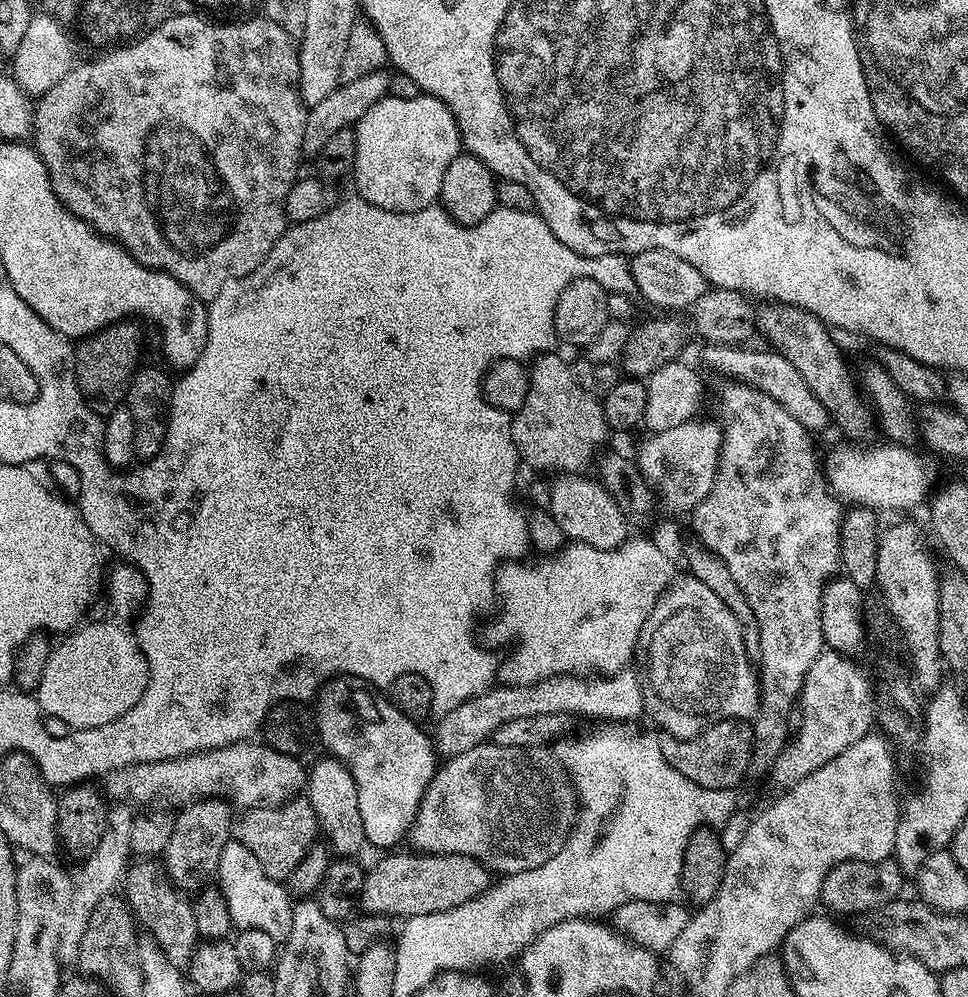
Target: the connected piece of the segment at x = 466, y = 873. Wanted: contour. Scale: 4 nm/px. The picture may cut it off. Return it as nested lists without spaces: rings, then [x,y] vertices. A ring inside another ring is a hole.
[[[412,850],[400,851],[381,855],[384,857],[373,868],[369,867],[365,871],[358,897],[359,907],[361,904],[365,913],[388,914],[391,913],[391,908],[408,908],[408,916],[438,914],[442,910],[450,910],[462,902],[478,898],[494,880],[493,873],[469,856],[434,856],[417,854]]]

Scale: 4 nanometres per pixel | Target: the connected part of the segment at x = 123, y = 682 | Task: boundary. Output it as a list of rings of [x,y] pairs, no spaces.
[[[92,622],[85,623],[78,629],[65,635],[63,640],[57,647],[56,645],[49,651],[46,669],[43,670],[42,678],[39,680],[39,686],[36,689],[36,701],[40,706],[41,711],[56,718],[58,721],[68,725],[73,731],[84,731],[86,729],[101,728],[102,725],[108,725],[110,721],[117,720],[127,710],[133,709],[134,706],[141,701],[142,695],[146,692],[146,686],[149,685],[149,664],[148,658],[144,656],[140,650],[140,645],[137,643],[131,631],[126,632],[122,627],[110,622]]]

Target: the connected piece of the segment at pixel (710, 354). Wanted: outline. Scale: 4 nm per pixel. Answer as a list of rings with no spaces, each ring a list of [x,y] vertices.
[[[705,343],[703,347],[704,360],[714,371],[721,372],[729,381],[749,384],[752,388],[770,394],[770,398],[774,398],[774,402],[778,402],[786,410],[790,410],[790,414],[794,414],[794,418],[798,418],[798,422],[802,422],[802,426],[807,432],[819,434],[827,424],[830,424],[826,406],[822,406],[822,402],[818,402],[814,390],[810,390],[810,386],[806,386],[806,378],[802,378],[802,374],[798,374],[798,370],[794,370],[792,363],[781,352],[775,350],[763,352],[760,348],[752,348],[753,346],[730,344]]]

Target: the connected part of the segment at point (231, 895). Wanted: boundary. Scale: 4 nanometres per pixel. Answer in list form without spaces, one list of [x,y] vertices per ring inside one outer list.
[[[239,839],[229,840],[222,850],[216,876],[218,886],[226,898],[226,906],[230,908],[230,918],[237,929],[262,930],[278,942],[288,939],[292,925],[293,897],[281,881],[270,878],[270,874],[262,870],[258,858],[254,858],[254,854],[250,854],[250,850]]]

